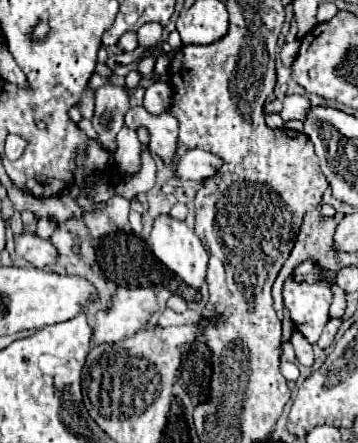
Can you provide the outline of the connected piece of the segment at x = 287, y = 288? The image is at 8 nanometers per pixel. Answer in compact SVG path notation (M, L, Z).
M286 280L284 284L284 304L290 316L310 344L316 344L322 328L330 320L328 308L332 304L332 290L326 282L320 284L294 284Z

